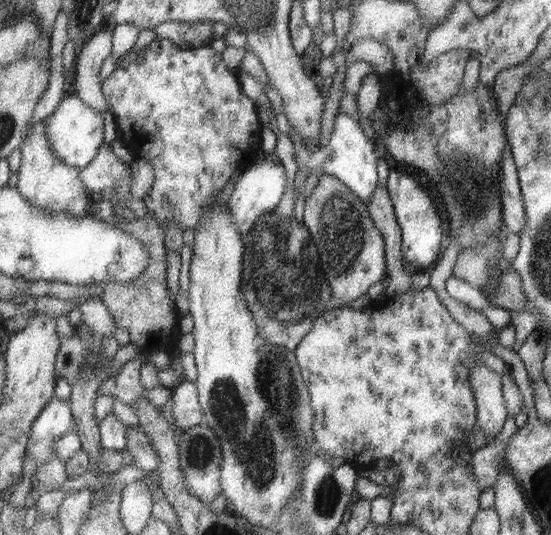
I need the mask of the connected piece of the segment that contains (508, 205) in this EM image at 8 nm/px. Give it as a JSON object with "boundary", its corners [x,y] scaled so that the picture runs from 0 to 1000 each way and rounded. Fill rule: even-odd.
{"boundary":[[[926,267],[915,277],[907,318],[911,318],[915,428],[920,436],[946,439],[956,417],[955,387],[942,342],[942,321]]]}

